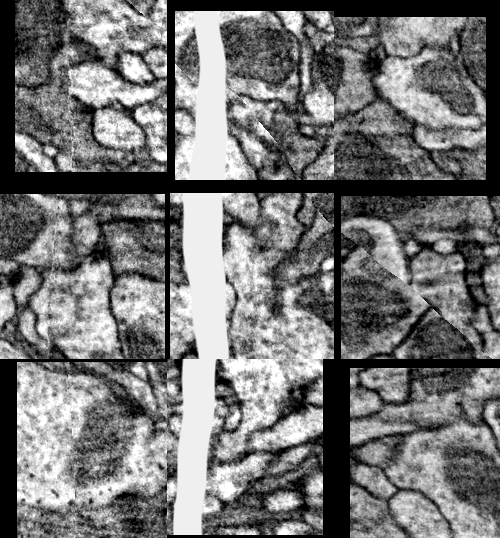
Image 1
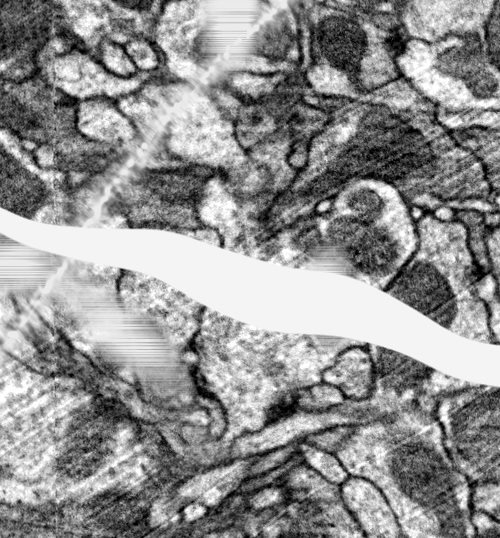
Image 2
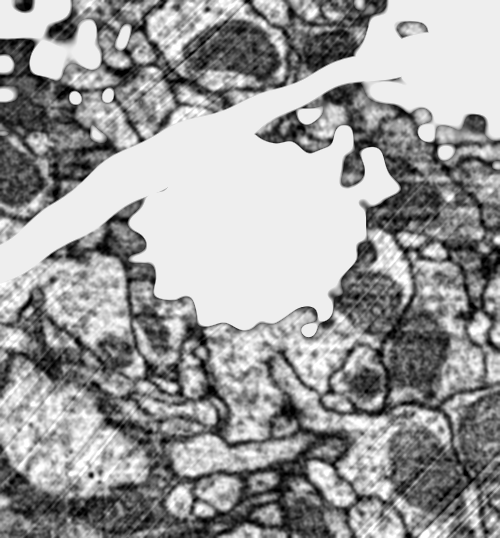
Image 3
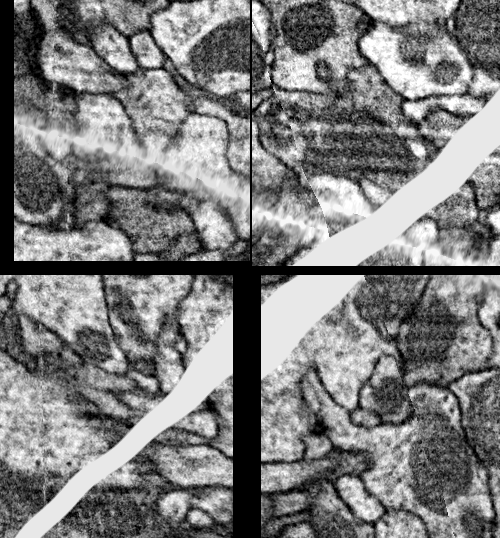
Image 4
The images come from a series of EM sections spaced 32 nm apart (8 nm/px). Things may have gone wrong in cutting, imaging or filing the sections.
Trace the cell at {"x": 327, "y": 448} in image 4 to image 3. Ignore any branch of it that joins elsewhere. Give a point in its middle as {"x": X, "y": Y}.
{"x": 285, "y": 425}

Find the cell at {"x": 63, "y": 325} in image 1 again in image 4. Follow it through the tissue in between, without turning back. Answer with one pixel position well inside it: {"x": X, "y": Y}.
{"x": 60, "y": 284}

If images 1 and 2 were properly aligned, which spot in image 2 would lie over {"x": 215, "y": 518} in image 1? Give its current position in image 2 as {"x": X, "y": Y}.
{"x": 199, "y": 525}

